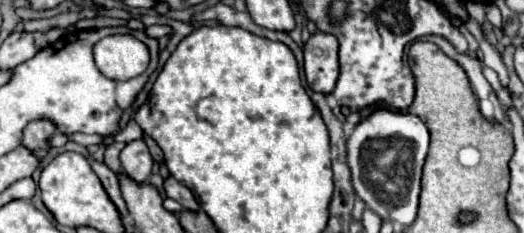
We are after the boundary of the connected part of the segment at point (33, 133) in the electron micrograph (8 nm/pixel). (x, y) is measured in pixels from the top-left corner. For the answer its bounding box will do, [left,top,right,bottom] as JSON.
[24,120,56,160]

